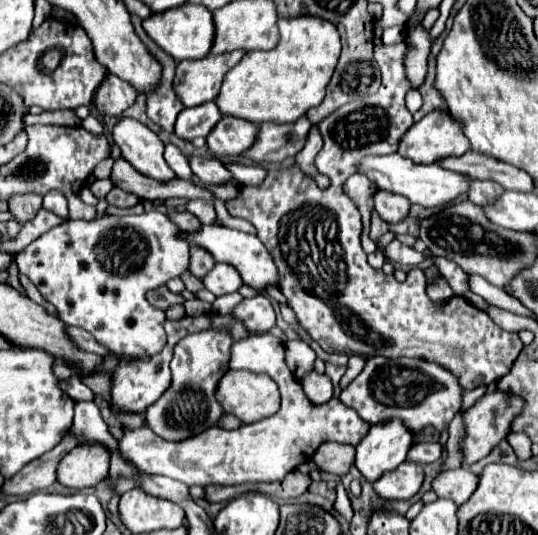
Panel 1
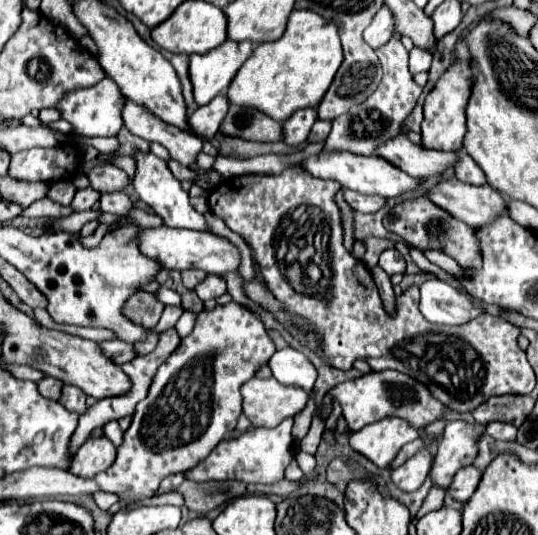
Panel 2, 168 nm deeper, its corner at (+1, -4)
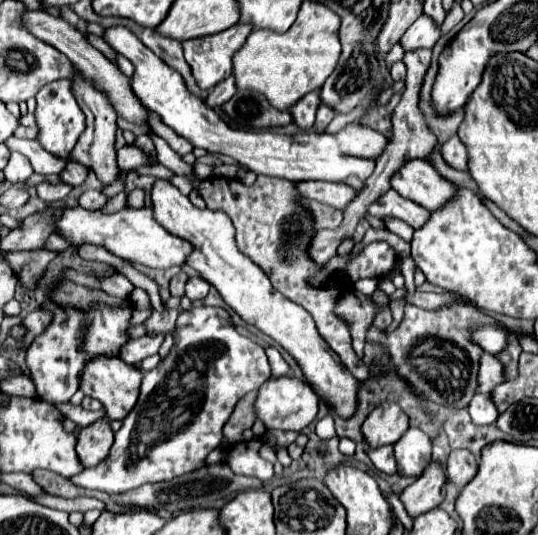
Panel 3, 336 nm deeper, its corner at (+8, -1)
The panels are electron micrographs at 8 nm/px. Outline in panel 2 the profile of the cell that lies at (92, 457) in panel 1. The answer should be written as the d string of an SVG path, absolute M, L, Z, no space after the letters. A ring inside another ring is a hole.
M89 437L73 455L71 473L79 477L95 477L101 471L107 471L115 461L117 449L107 437Z

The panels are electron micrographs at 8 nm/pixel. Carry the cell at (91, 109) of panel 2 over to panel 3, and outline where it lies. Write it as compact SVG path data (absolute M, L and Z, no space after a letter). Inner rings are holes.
M56 80L52 84L46 84L36 94L36 122L38 122L38 142L52 154L58 154L62 158L68 158L68 152L74 148L76 140L86 128L86 116L82 108L76 104L76 96L72 92L72 80Z

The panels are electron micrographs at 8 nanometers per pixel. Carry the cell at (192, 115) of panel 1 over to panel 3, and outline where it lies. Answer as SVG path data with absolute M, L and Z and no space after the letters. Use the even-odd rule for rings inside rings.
M228 76L224 82L216 84L212 88L212 92L208 94L208 98L204 100L204 104L208 104L210 108L220 108L226 100L230 100L236 92L236 84L234 84L234 76Z

